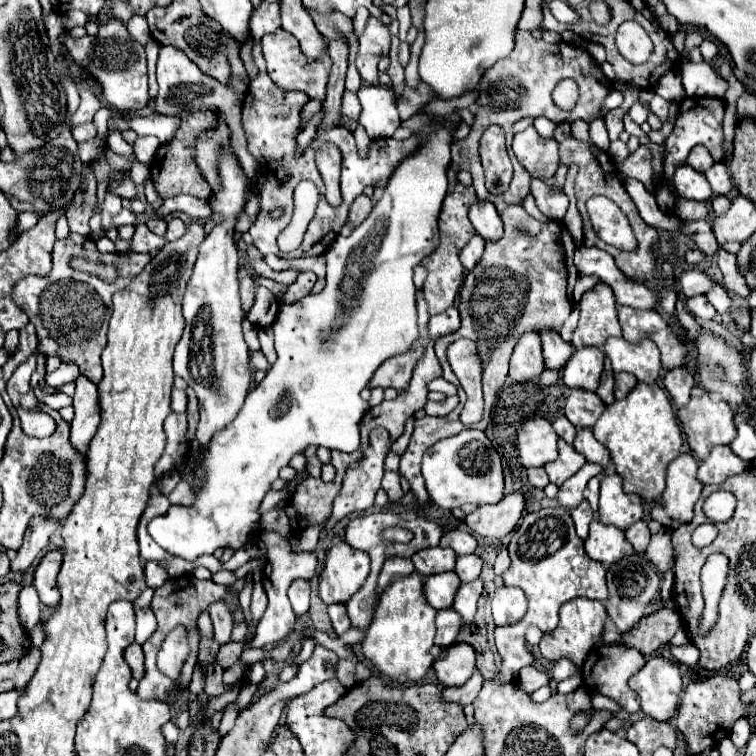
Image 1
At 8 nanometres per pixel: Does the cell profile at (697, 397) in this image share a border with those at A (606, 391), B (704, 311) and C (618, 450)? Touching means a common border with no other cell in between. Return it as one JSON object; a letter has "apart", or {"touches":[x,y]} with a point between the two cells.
{"A":"apart","B":"apart","C":{"touches":[680,427]}}

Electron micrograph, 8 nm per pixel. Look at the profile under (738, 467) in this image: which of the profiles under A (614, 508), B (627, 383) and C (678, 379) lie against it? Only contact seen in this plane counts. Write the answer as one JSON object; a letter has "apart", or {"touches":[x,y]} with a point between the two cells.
{"A":"apart","B":"apart","C":"apart"}

